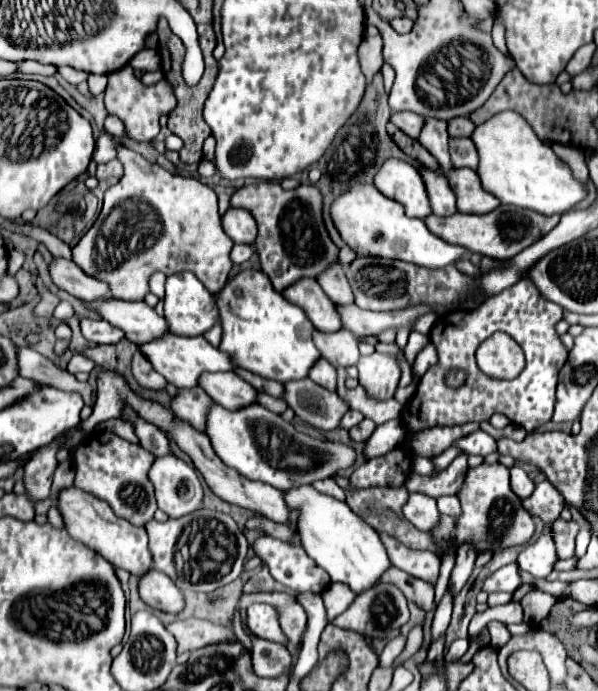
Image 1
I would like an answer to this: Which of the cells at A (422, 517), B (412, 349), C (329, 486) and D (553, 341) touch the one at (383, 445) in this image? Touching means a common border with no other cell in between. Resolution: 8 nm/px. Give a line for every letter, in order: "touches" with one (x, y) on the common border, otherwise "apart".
A: apart
B: apart
C: apart
D: touches (404, 425)

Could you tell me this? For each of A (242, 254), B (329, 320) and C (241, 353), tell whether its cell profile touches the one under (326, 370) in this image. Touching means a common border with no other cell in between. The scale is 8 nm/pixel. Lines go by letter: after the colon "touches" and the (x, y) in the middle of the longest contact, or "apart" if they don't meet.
A: apart
B: apart
C: touches (312, 366)

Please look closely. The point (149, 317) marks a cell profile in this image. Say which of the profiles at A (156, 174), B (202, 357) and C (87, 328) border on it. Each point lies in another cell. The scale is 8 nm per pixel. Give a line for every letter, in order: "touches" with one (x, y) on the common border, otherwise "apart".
A: touches (128, 300)
B: touches (154, 340)
C: touches (115, 326)

